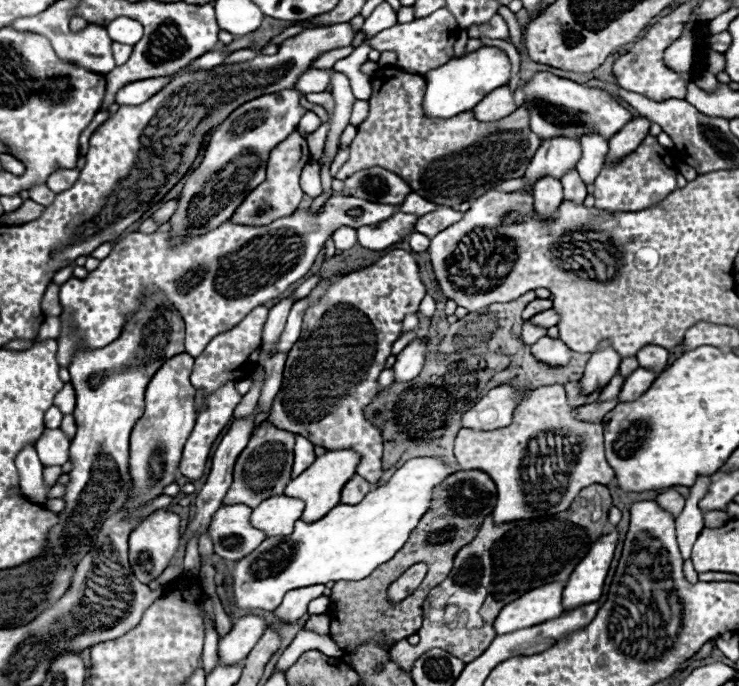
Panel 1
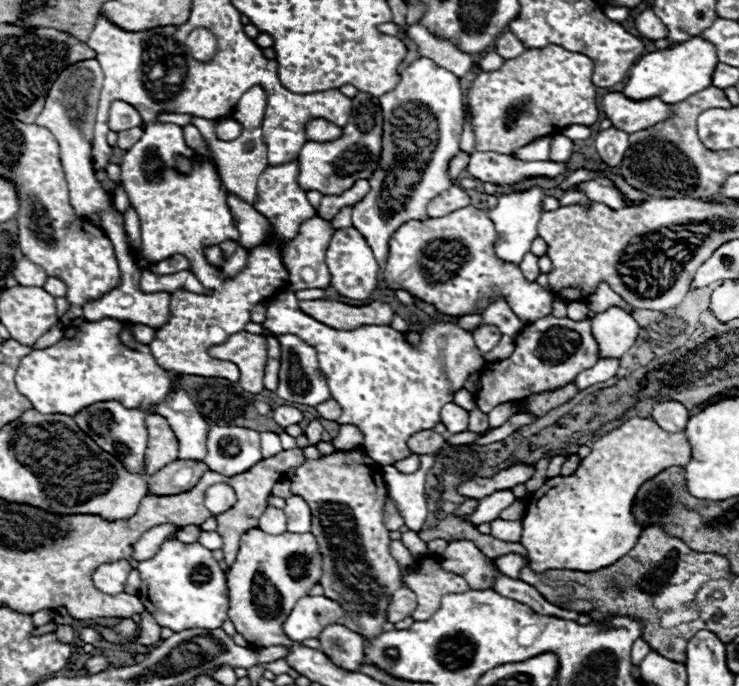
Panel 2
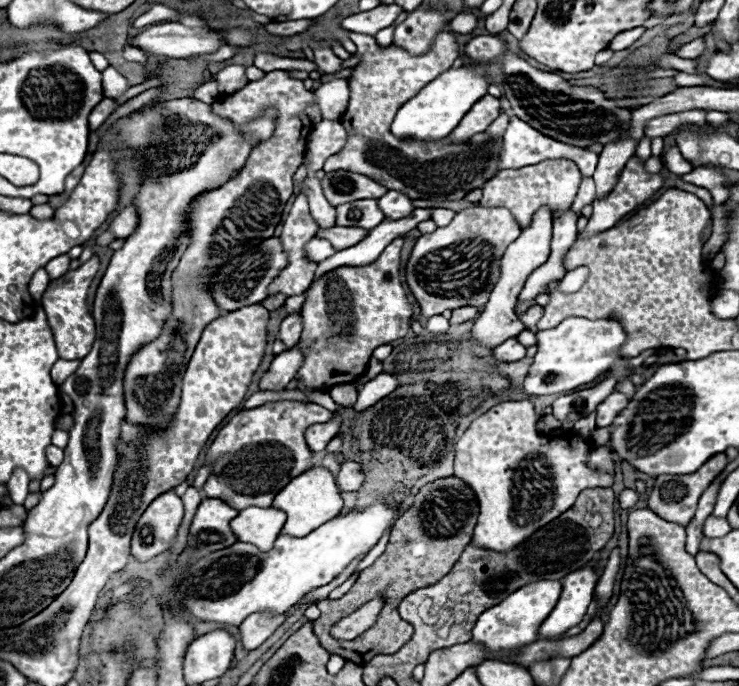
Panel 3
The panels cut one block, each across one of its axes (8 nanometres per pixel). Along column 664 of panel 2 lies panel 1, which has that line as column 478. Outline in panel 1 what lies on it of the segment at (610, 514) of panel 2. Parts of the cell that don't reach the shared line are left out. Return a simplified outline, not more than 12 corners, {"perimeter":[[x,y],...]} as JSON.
{"perimeter":[[564,386],[536,388],[510,426],[460,430],[462,470],[498,488],[494,522],[564,512],[608,484],[602,424]]}

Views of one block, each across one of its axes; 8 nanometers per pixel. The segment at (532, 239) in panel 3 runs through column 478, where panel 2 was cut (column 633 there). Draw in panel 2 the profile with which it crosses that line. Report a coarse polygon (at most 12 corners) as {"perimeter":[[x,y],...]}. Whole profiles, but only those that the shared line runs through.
{"perimeter":[[618,306],[592,318],[600,356],[622,358],[640,326]]}

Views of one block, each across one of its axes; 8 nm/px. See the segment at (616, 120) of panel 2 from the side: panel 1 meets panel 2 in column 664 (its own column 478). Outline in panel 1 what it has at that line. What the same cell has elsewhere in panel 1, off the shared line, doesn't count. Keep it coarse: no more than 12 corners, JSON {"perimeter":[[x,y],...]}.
{"perimeter":[[508,86],[496,88],[474,106],[480,122],[496,122],[518,106]]}

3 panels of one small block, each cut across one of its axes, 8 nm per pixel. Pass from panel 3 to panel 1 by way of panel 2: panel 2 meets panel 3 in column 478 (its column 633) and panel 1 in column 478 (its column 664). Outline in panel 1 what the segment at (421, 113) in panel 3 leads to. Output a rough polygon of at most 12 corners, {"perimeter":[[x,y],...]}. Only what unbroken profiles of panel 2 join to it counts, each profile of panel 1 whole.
{"perimeter":[[482,46],[426,72],[424,110],[452,118],[510,80],[502,48]]}

